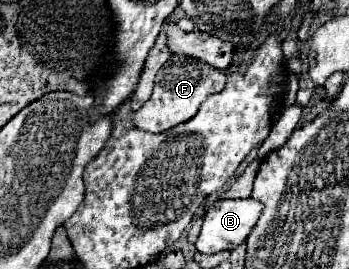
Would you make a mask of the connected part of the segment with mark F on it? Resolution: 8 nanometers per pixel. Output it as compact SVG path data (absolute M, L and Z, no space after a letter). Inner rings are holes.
M171 55L171 59L159 69L155 77L155 87L151 99L133 115L133 125L147 133L163 133L173 129L179 123L185 123L197 115L197 109L201 103L213 95L219 93L219 89L225 87L225 73L215 69L209 63L197 61L193 57L185 55Z

